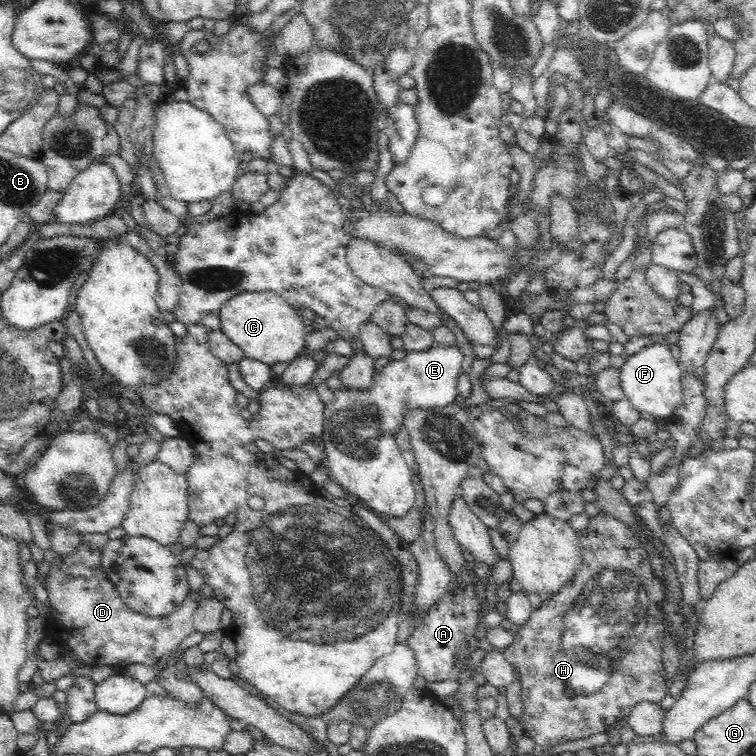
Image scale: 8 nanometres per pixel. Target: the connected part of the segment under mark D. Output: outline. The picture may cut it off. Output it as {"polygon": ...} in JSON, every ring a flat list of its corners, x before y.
{"polygon":[[81,542,80,546,76,548,76,552,74,554,70,554,70,556,61,556,56,559,52,566,50,566,49,573,47,574,47,591,48,591,48,614,51,616,46,620,46,629,47,635,52,637,52,642,56,643,56,646,60,646,60,662,68,662,68,670,64,670,64,674,68,674,68,678,72,678,72,686,68,686,68,698,66,709,68,715,70,715,73,723,84,722,90,718,90,716,99,712,97,704,95,703,95,684,92,682,92,670,100,670,100,666,105,664,106,666,111,666,112,673,111,675,121,675,122,671,127,668,129,664,146,664,146,666,156,666,164,658,164,656,170,656,173,652,178,650,178,646,184,642,184,638,188,638,192,632,195,631,195,626,193,623,195,610,198,608,199,599,201,598,200,592,195,592,191,590,190,594,182,601,182,604,178,609,174,610,170,614,167,614,163,617,151,617,148,615,140,614,135,610,128,608,123,599,119,597,114,588,114,583,110,581,105,572,103,571,103,567,101,566,101,551,98,549,90,549,90,547,86,547,86,545]]}

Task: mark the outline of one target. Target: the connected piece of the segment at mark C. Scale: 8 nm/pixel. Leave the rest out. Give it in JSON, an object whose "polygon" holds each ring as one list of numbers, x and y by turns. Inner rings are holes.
{"polygon":[[243,292,224,302,219,311,221,329,242,349,243,356,266,364,290,362,303,350,303,318,278,294]]}

